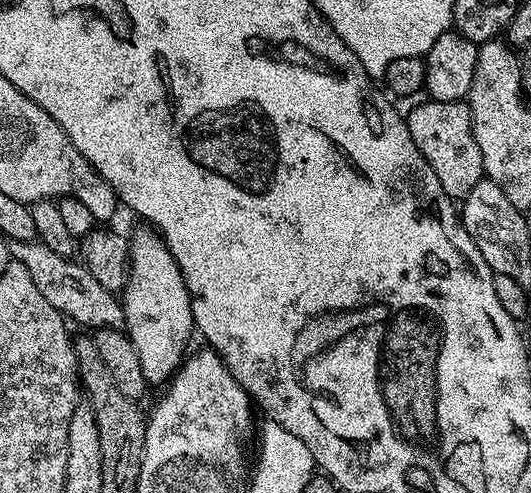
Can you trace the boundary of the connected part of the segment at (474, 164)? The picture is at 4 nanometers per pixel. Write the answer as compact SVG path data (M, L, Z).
M435 99L425 102L405 112L408 133L412 133L412 141L416 141L416 149L420 149L424 161L432 165L432 173L436 173L440 189L444 189L450 199L461 201L472 193L472 189L484 177L480 145L476 145L476 137L472 133L469 102L453 103Z

